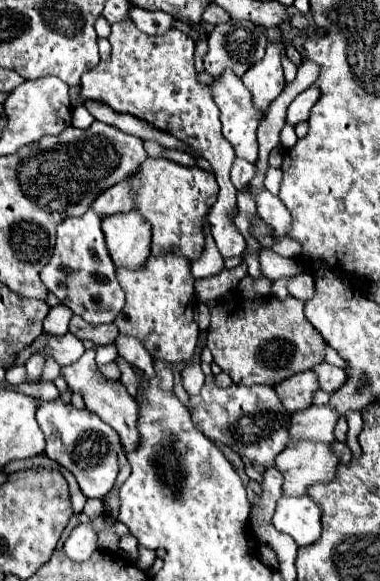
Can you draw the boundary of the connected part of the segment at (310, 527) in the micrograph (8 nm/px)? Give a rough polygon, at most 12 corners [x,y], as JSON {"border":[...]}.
{"border":[[282,495],[274,527],[300,547],[320,539],[320,505]]}

